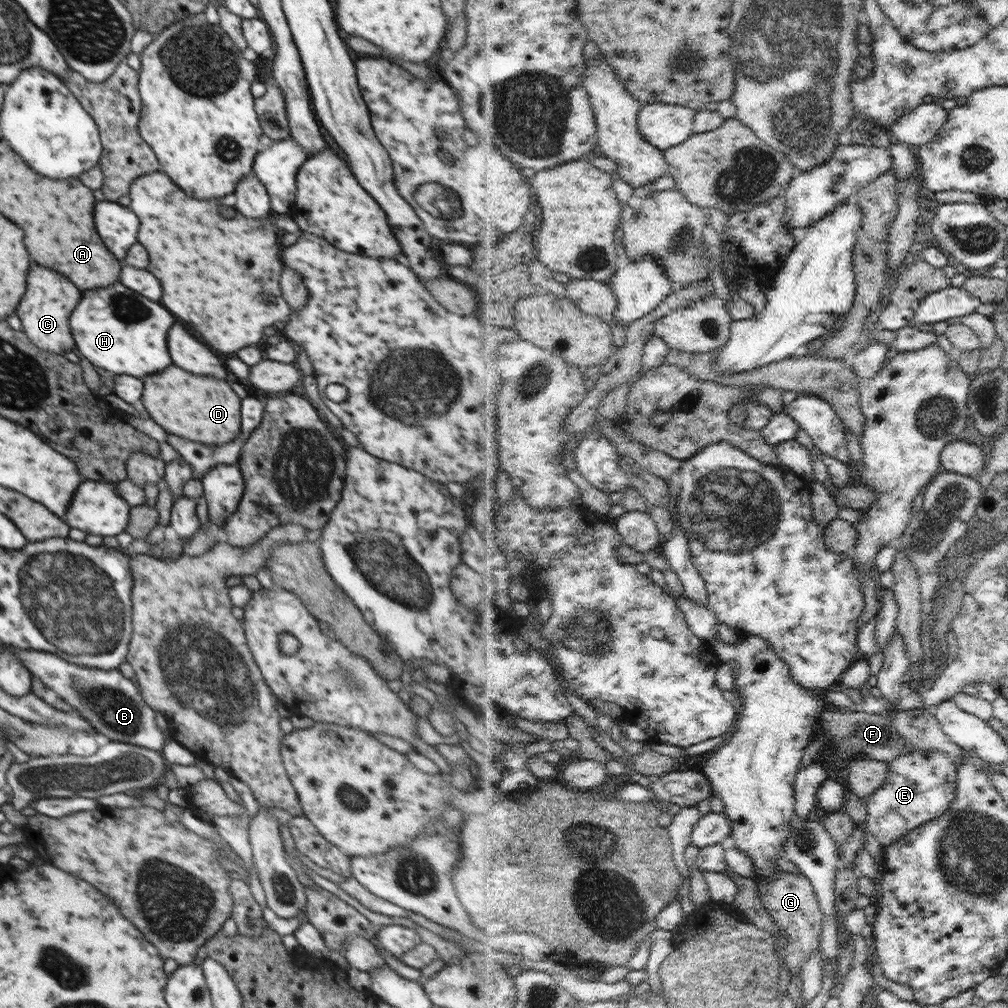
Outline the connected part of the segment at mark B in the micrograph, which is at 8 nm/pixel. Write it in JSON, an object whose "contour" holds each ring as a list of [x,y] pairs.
{"contour":[[[7,645],[30,672],[56,693],[62,701],[66,701],[76,709],[84,720],[87,720],[98,732],[98,736],[112,742],[123,742],[142,748],[161,751],[169,739],[156,725],[156,715],[148,707],[140,693],[139,686],[134,680],[122,675],[118,670],[98,670],[97,668],[83,667],[76,663],[39,650],[24,650]]]}

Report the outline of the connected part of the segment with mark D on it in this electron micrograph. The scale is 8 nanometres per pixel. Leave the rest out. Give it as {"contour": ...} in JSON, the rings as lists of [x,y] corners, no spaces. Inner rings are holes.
{"contour":[[[178,366],[166,368],[154,378],[144,378],[141,408],[170,434],[202,444],[226,445],[236,443],[241,434],[240,398],[232,388],[216,378],[194,376]]]}

